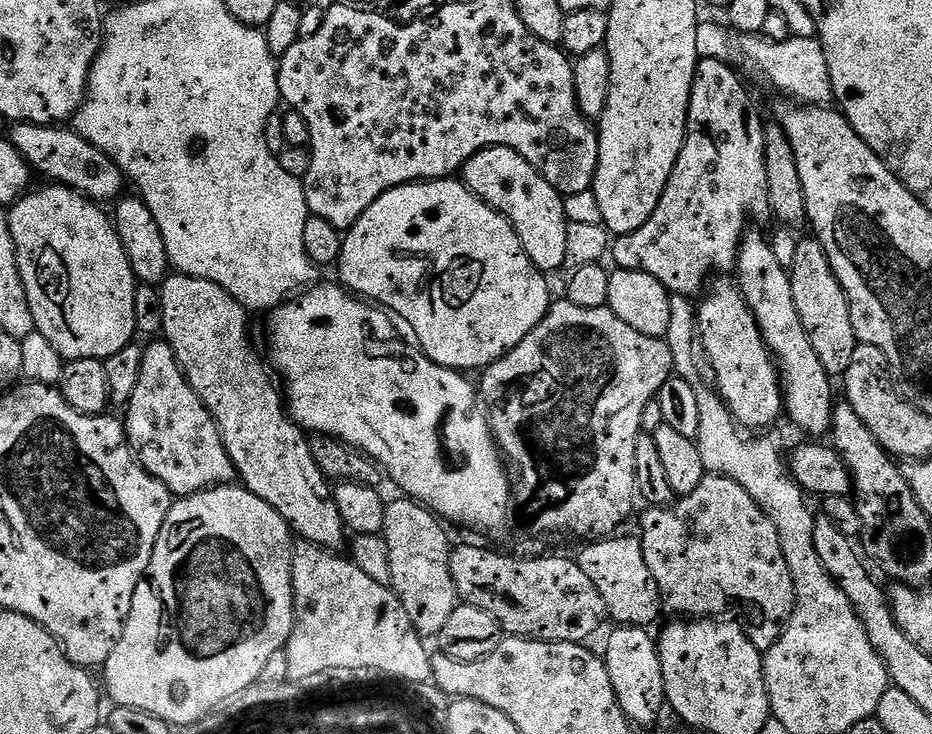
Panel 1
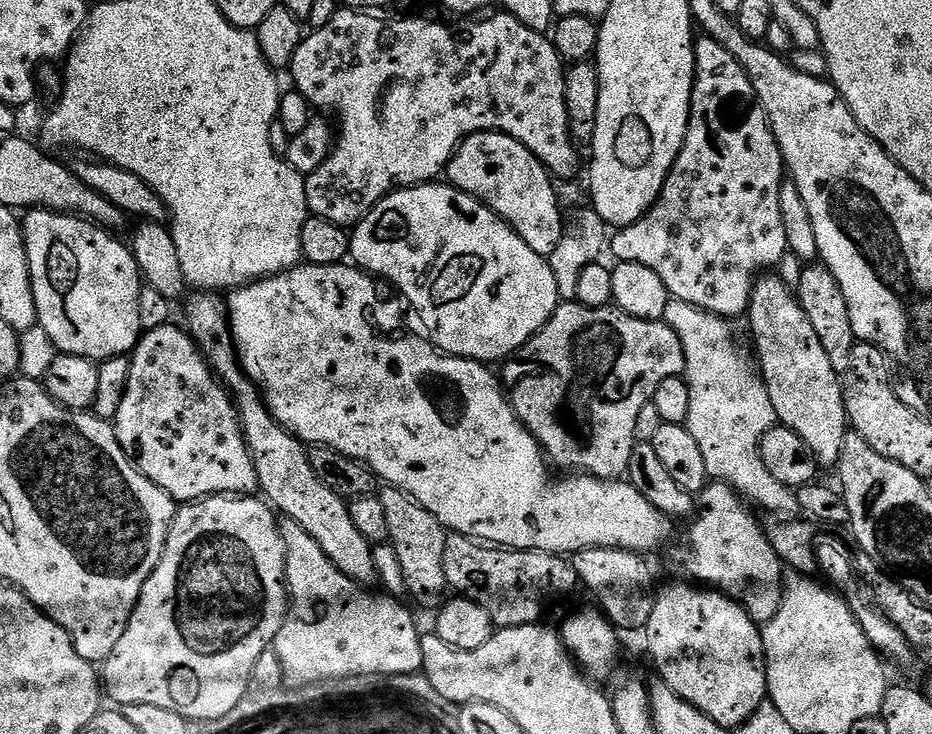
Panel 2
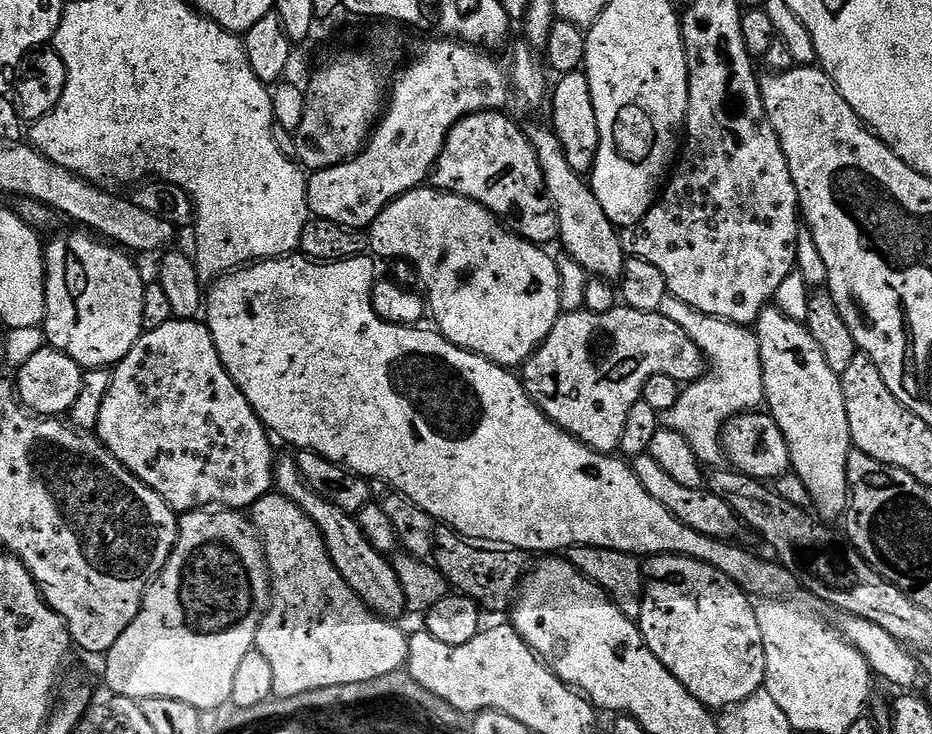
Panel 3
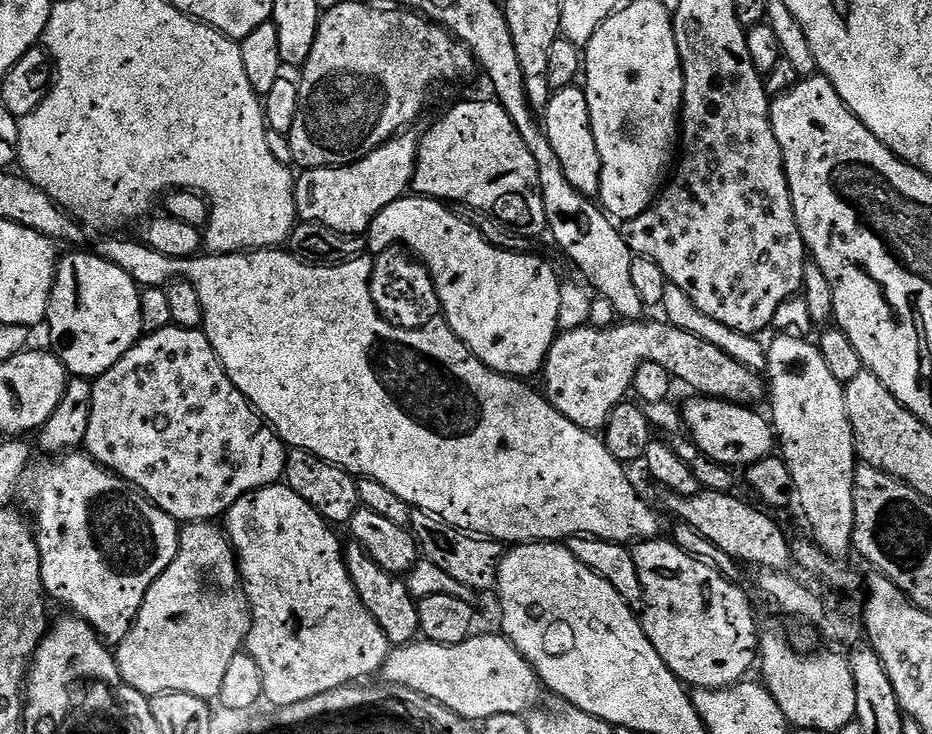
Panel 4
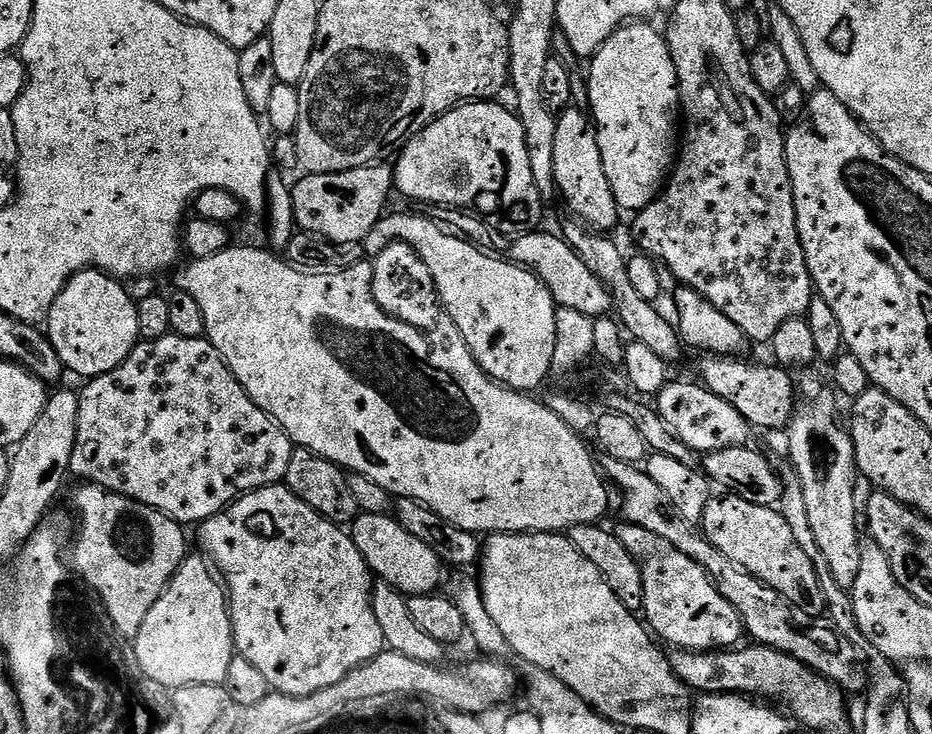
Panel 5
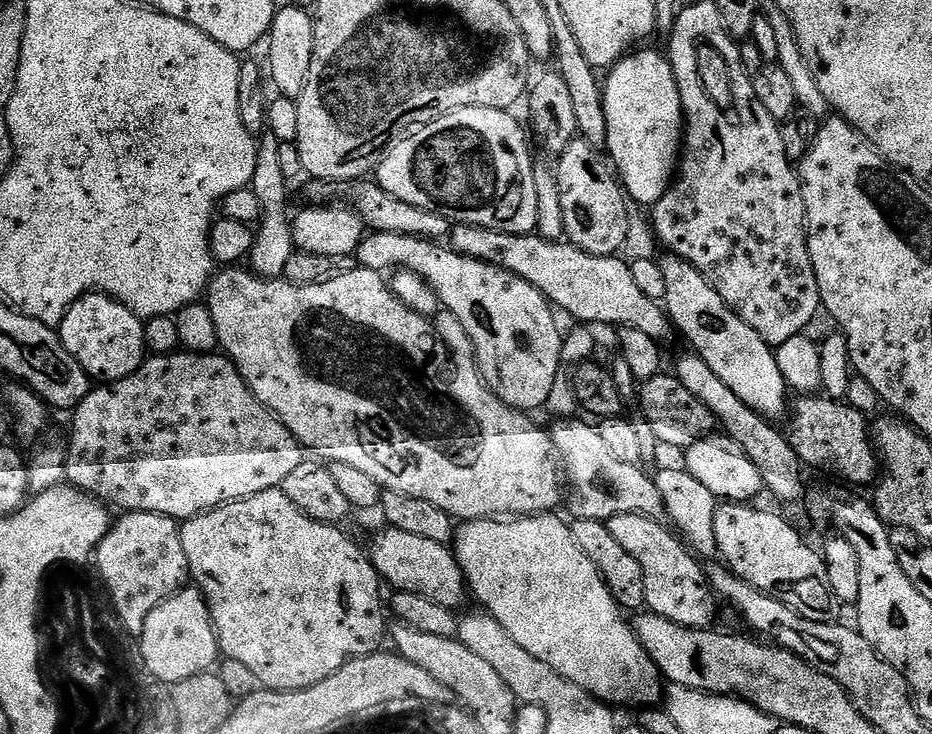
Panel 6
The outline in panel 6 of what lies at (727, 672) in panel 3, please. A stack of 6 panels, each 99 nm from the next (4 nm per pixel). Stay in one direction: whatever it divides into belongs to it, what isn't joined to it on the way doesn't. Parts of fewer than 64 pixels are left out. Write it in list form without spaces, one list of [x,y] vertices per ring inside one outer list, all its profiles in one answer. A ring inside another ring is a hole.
[[[618,514],[606,523],[614,539],[642,566],[646,578],[644,602],[651,615],[666,618],[683,628],[708,630],[713,627],[718,600],[708,583],[708,573],[671,527],[663,528],[661,521],[642,514]]]

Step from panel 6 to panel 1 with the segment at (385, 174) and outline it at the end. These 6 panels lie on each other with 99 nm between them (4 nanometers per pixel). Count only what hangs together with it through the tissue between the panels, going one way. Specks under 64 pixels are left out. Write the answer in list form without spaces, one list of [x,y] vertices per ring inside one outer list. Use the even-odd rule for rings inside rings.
[[[502,146],[484,148],[464,163],[462,182],[478,199],[511,222],[537,273],[549,274],[565,267],[570,221],[570,216],[564,213],[565,197],[556,192],[554,186],[550,186],[550,182],[546,182],[546,178],[542,178],[526,158],[522,158],[522,154]]]

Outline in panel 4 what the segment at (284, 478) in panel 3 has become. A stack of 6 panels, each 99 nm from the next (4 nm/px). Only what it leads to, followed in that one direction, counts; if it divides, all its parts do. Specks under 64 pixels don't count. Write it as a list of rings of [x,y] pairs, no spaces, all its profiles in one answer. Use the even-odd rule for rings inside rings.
[[[355,542],[345,547],[344,561],[347,572],[367,612],[379,622],[380,629],[386,634],[391,645],[398,646],[413,643],[419,635],[417,601],[411,595],[407,583],[397,575],[382,570],[363,547]]]

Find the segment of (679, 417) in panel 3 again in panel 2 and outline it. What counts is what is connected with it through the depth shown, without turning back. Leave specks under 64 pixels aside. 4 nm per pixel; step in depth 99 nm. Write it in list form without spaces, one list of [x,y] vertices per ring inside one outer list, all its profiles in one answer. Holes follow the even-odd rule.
[[[681,300],[669,301],[666,314],[663,321],[665,324],[671,326],[675,333],[678,334],[679,341],[682,342],[683,356],[684,356],[684,380],[687,382],[687,389],[689,390],[690,407],[685,420],[685,427],[690,430],[690,434],[697,440],[697,445],[701,447],[702,458],[705,459],[706,472],[709,479],[717,483],[723,483],[734,489],[740,496],[750,501],[753,505],[758,504],[760,507],[770,511],[768,513],[776,516],[794,516],[800,512],[800,503],[797,501],[796,493],[793,489],[788,488],[784,483],[778,482],[770,470],[766,469],[764,459],[761,457],[760,442],[772,428],[777,427],[779,420],[777,418],[777,411],[774,409],[773,402],[770,401],[770,394],[764,385],[763,377],[757,372],[755,368],[751,353],[736,343],[734,332],[729,324],[731,324],[725,317],[715,316],[711,312],[703,312],[700,309],[692,309],[688,304],[682,303]]]

